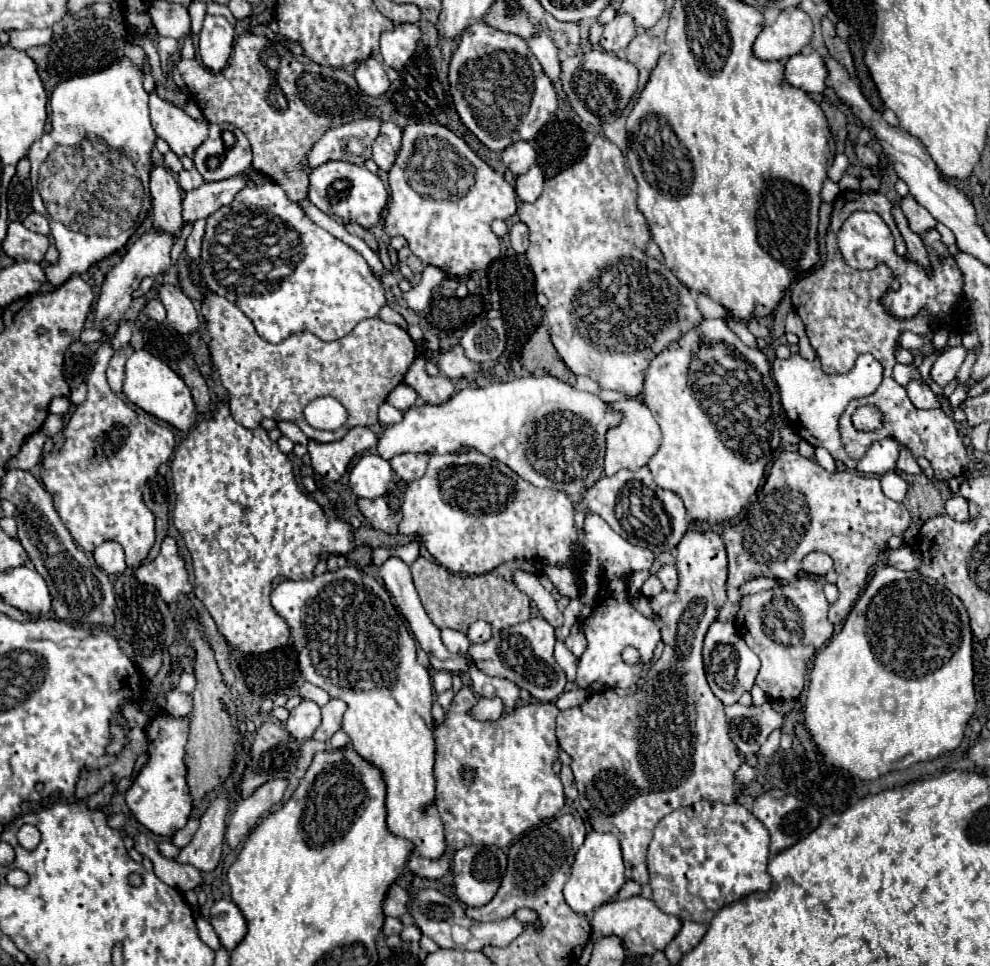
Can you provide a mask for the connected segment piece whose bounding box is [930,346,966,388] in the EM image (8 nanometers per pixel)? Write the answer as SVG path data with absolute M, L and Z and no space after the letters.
M964 346L950 348L950 350L942 352L942 354L936 358L934 366L932 366L932 372L930 372L932 380L934 380L938 386L944 388L948 382L954 380L954 376L956 376L956 372L958 372L960 364L964 362L964 358L966 358L966 348L964 348Z

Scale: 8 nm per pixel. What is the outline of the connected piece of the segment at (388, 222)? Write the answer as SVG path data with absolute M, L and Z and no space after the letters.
M410 124L410 126L406 126L406 128L404 128L404 134L402 134L402 148L400 148L400 152L398 152L398 158L396 158L392 170L388 172L388 184L390 184L390 198L392 198L392 204L390 204L388 214L386 214L386 220L384 220L384 230L386 230L388 236L404 236L406 242L408 242L408 248L410 248L424 264L430 264L430 266L436 266L436 268L444 270L446 276L464 278L464 276L468 276L470 272L478 272L478 270L488 268L488 264L500 256L500 240L498 240L498 236L490 230L490 224L492 224L492 220L496 220L496 218L510 218L510 216L516 212L516 192L514 192L514 188L502 178L502 174L498 174L496 170L492 170L482 158L478 158L478 156L468 148L468 144L466 144L462 138L458 138L456 134L452 134L448 128L438 126L438 124Z

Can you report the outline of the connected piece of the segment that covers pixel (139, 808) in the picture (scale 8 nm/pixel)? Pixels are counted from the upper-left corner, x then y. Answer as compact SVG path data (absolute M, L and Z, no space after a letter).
M158 714L146 726L148 738L148 764L134 778L132 788L126 792L126 804L136 820L158 836L172 838L180 828L186 826L192 812L192 796L186 784L184 748L188 742L188 718L176 720L168 714Z

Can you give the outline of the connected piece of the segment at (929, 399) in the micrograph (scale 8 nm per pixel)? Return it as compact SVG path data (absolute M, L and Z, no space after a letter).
M910 380L906 384L906 392L916 408L938 408L940 406L936 400L936 394L922 380Z

